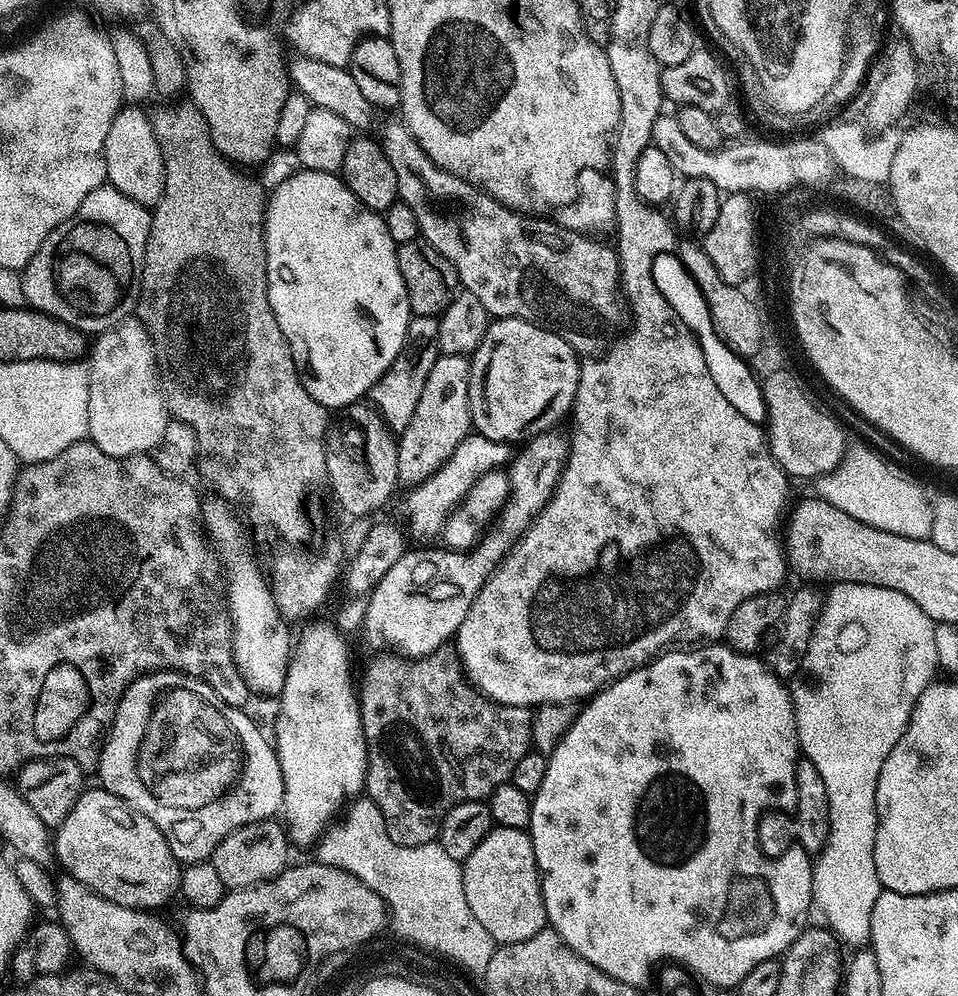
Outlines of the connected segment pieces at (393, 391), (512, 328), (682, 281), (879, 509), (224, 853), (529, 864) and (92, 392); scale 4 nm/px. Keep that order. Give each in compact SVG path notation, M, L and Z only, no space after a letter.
M413 316L412 321L408 323L406 338L402 350L398 350L398 358L390 362L386 374L378 378L378 382L373 386L370 393L371 407L379 413L386 429L399 434L410 426L410 418L414 418L414 409L418 406L418 398L422 398L422 389L426 387L426 378L434 366L434 362L441 356L440 347L436 344L438 338L438 319L435 316Z
M513 316L493 319L482 342L470 357L468 397L472 428L479 435L506 445L511 445L512 440L524 442L542 432L555 429L555 424L572 411L581 363L578 353L562 338L558 338L558 334L539 328L531 320L519 320Z
M673 252L658 254L658 257L654 258L651 274L654 284L661 291L662 296L666 298L666 302L669 302L674 312L687 322L688 328L695 334L706 361L710 378L716 383L718 390L725 395L726 400L734 406L738 414L749 419L750 422L763 425L768 416L763 385L752 366L718 338L717 332L714 330L713 320L710 318L709 306L706 305L706 300L702 297L698 284L694 282L693 276L686 270L679 255Z
M849 447L839 468L819 477L815 484L815 495L819 499L838 506L838 510L846 510L846 514L876 528L916 530L912 528L923 529L931 522L930 497L920 489L919 482L911 480L898 465L883 460L868 448Z
M279 819L259 820L222 838L222 842L212 852L210 863L214 870L218 870L225 889L253 888L263 880L273 880L289 867L288 848L290 849L290 837Z
M493 827L491 832L478 842L474 854L462 862L462 890L466 890L466 902L470 906L470 914L482 922L482 930L490 934L497 945L526 942L526 938L534 938L548 924L546 906L540 889L540 871L534 858L534 846L531 835L523 828Z
M129 318L123 324L117 324L114 328L109 328L107 332L101 332L95 337L96 345L91 345L90 355L87 357L86 363L88 366L88 436L92 443L98 446L98 450L102 450L108 456L139 456L141 454L148 454L155 449L156 445L160 443L162 434L166 430L169 422L168 409L164 399L164 393L161 389L156 371L156 355L154 354L154 346L148 331L144 329L144 325L140 323L139 319Z

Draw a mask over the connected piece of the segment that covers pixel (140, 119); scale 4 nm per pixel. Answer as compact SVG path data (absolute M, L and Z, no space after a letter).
M124 106L110 122L110 134L104 143L107 183L117 188L126 198L145 206L154 206L164 193L164 163L160 153L160 143L152 125L153 117L147 116L140 106Z

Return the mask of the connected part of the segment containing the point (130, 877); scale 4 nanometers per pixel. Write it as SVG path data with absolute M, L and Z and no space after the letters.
M103 786L95 787L80 793L70 814L66 814L66 818L55 829L54 860L64 867L63 871L67 875L85 884L104 900L137 910L156 910L152 908L162 907L172 895L175 897L179 893L181 861L177 860L174 850L170 850L170 842L166 842L162 830L158 830L158 826L150 822L146 814L132 808L122 798L110 794Z

